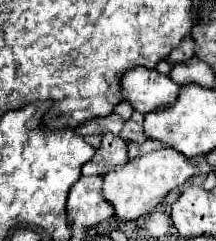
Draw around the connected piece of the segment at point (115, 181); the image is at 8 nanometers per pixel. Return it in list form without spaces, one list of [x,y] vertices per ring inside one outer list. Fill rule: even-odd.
[[[162,148],[150,154],[144,154],[136,160],[130,160],[124,166],[114,168],[110,174],[104,176],[104,198],[108,204],[112,204],[114,214],[118,220],[138,220],[140,216],[150,214],[162,200],[168,196],[174,188],[182,186],[196,166],[190,164],[190,160],[184,154],[178,154],[174,148]]]

